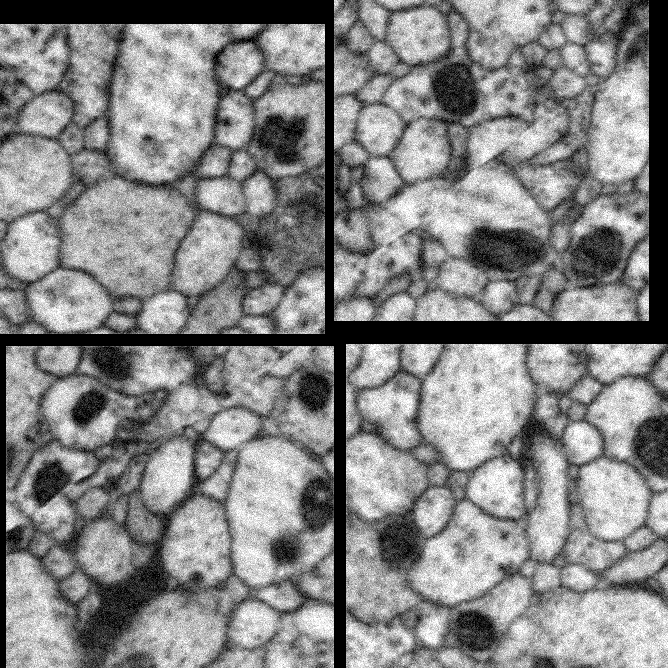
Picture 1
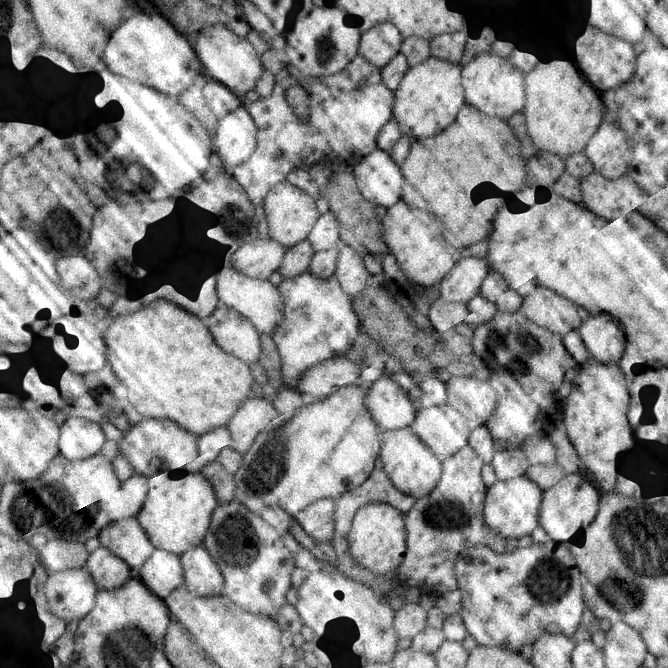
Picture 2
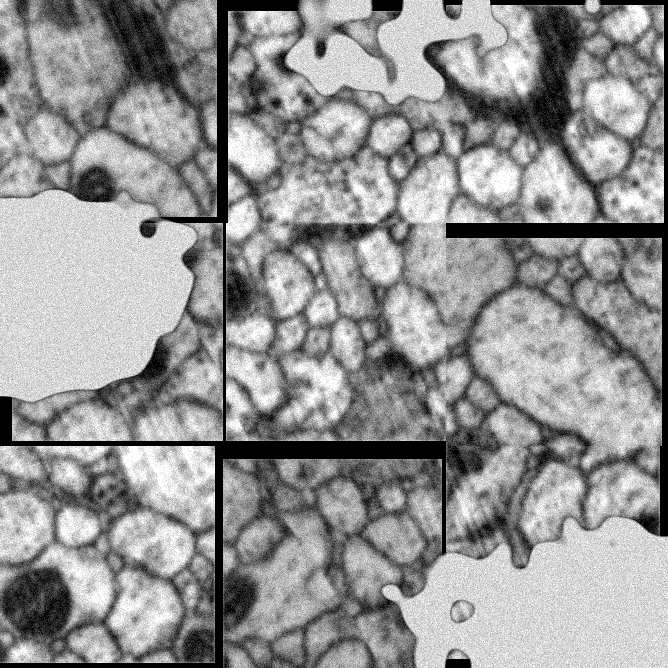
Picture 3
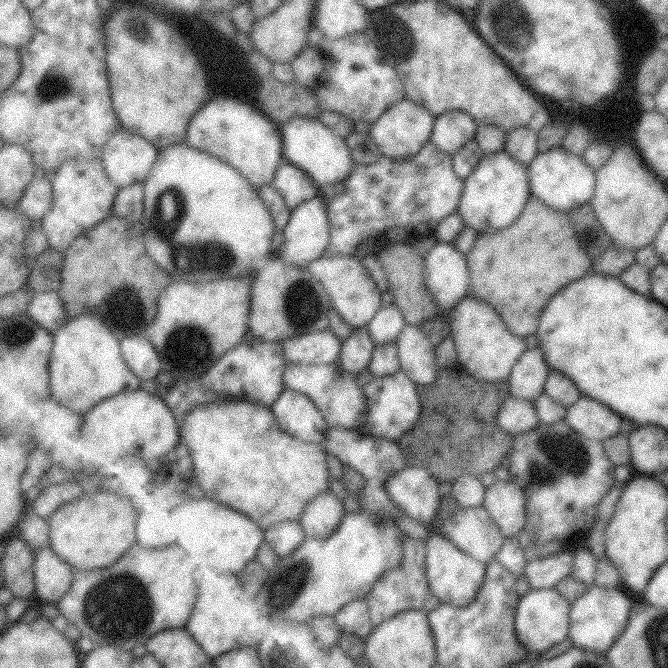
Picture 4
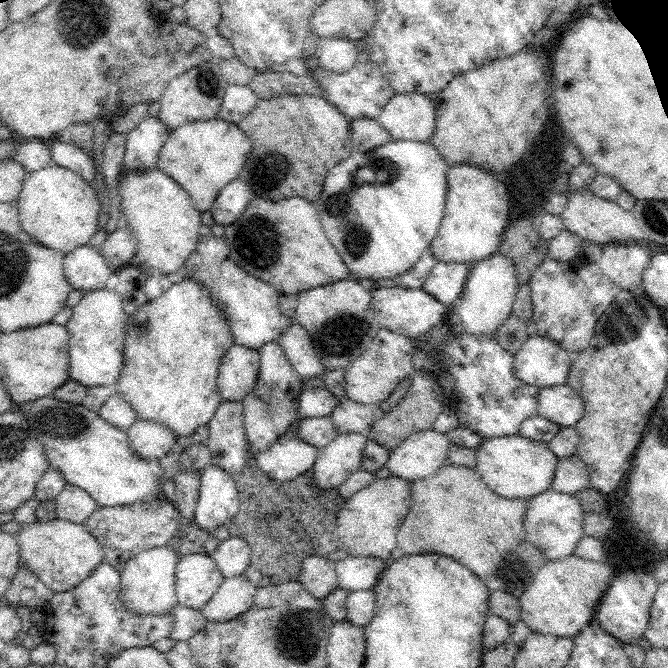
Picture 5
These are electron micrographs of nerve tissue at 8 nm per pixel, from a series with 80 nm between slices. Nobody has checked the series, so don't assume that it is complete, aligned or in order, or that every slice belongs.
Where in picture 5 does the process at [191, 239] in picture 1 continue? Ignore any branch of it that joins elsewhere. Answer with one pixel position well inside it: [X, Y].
[365, 524]

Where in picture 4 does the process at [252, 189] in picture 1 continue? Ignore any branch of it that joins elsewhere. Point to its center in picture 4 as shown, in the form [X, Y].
[516, 417]

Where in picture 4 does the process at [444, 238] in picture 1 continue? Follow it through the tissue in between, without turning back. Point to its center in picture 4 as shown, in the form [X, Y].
[320, 576]

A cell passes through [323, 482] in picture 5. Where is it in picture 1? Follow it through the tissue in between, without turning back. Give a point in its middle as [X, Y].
[262, 300]

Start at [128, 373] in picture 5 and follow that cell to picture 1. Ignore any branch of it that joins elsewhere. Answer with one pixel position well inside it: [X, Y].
[478, 396]

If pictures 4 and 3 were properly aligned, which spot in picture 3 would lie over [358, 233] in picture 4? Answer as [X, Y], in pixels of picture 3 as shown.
[292, 223]

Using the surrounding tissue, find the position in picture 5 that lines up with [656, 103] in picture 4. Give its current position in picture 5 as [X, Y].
[666, 582]

